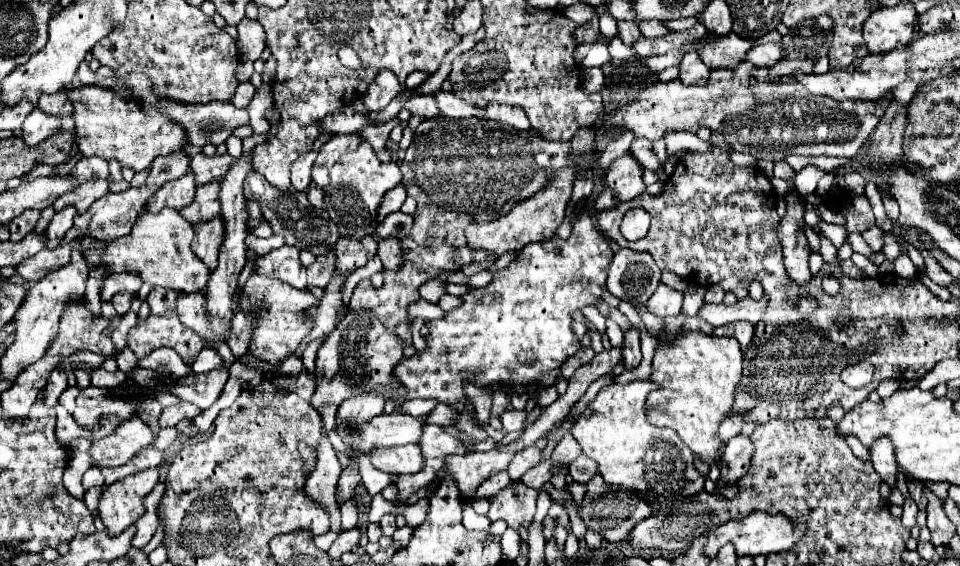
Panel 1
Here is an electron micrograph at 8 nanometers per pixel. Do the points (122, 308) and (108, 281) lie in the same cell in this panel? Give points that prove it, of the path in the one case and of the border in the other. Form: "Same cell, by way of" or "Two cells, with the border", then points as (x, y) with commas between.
Two cells, with the border (111, 303), (113, 296), (115, 296), (115, 294), (118, 294), (119, 292), (135, 293), (136, 295)

